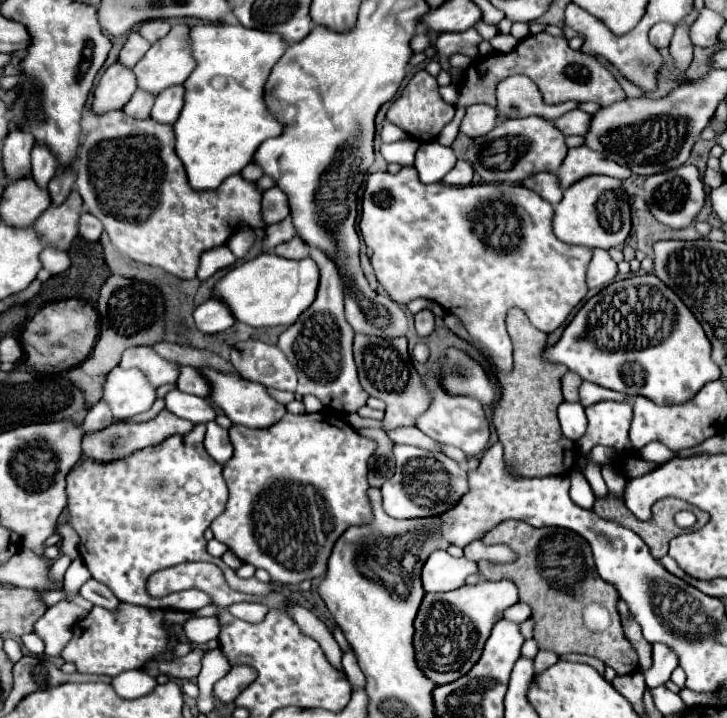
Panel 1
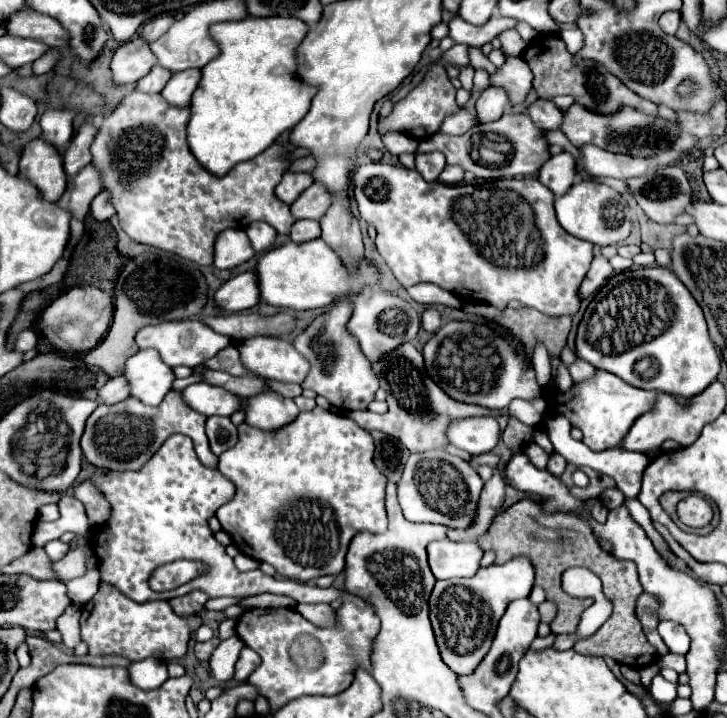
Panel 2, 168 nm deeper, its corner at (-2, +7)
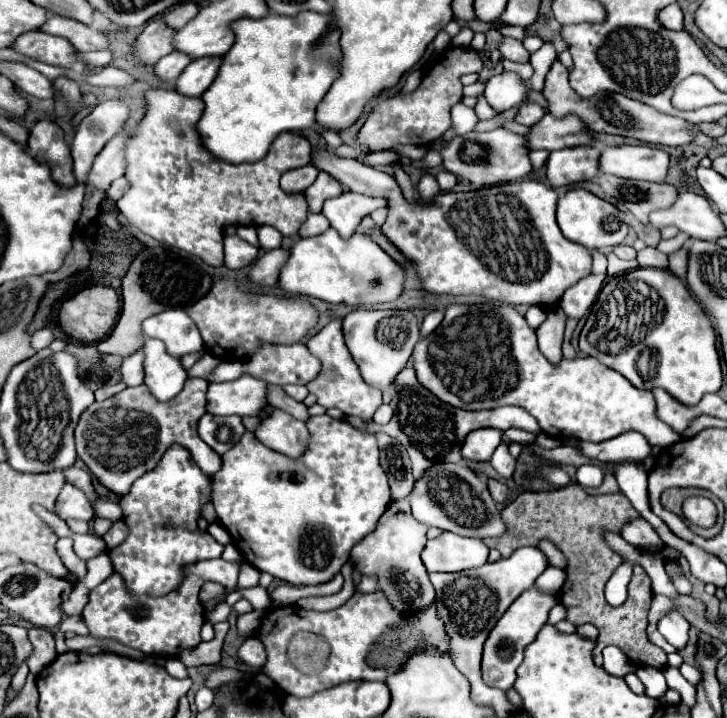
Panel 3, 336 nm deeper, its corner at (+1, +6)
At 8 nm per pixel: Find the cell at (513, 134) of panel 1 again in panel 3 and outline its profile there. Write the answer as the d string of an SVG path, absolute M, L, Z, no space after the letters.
M493 129L493 131L487 131L487 133L471 133L471 139L469 141L475 141L477 145L485 147L487 149L487 155L481 163L465 163L461 159L461 149L463 149L463 143L465 139L463 137L455 137L445 149L443 149L443 167L447 171L451 171L453 175L459 175L463 179L469 179L473 185L481 185L481 187L487 187L487 185L499 185L499 183L509 183L509 181L517 181L517 179L523 179L525 175L531 173L531 161L529 161L529 149L525 147L525 139L523 135L517 135L517 133L511 133L507 129Z

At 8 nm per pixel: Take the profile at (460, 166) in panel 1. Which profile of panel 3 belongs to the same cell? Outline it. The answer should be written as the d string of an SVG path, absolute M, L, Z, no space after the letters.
M441 171L437 175L437 183L439 183L441 191L451 191L455 187L455 183L457 183L457 177L453 173L449 173L449 171Z

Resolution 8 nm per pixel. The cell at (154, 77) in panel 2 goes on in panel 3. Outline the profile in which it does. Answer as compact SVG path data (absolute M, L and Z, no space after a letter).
M173 51L173 53L165 55L159 63L155 63L155 73L163 81L175 81L189 63L191 63L189 57L185 57L183 53Z

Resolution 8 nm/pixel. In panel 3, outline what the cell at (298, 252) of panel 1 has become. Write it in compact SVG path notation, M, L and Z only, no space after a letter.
M311 213L307 217L307 221L301 225L299 229L299 235L301 237L313 237L313 235L321 235L329 229L329 221L323 213Z

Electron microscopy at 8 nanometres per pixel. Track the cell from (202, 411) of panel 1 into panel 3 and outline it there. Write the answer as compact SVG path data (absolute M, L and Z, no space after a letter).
M241 375L225 383L209 383L207 411L213 415L261 415L269 409L267 387L267 381L253 375Z

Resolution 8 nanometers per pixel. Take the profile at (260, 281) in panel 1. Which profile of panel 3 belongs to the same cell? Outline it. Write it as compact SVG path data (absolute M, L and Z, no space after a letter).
M331 227L317 237L299 239L291 247L291 257L281 269L279 283L289 295L309 295L329 303L345 303L355 307L389 303L401 297L405 287L405 271L369 235L355 233L349 239L343 239Z

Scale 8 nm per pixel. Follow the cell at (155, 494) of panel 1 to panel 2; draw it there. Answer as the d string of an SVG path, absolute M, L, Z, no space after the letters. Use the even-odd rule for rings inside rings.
M172 434L156 454L134 472L102 472L96 470L90 476L90 482L96 486L100 494L110 502L110 518L106 524L92 528L92 550L98 560L98 570L102 582L116 586L122 594L132 598L134 602L150 602L150 600L170 600L176 596L190 594L194 590L202 590L210 598L222 596L256 596L262 592L284 594L294 598L296 602L316 604L316 602L332 602L342 592L336 588L318 588L314 584L304 584L288 578L266 576L260 570L240 572L236 570L232 558L224 552L224 546L216 542L212 530L208 528L208 518L216 514L216 510L232 500L234 484L228 482L218 468L204 466L192 446L192 440L182 434ZM178 558L186 560L202 560L210 566L210 576L200 576L190 580L188 584L178 586L170 592L154 592L148 586L148 578L164 562L172 562Z

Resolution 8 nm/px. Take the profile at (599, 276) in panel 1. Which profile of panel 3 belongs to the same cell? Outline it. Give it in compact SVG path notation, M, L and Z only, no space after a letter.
M587 275L579 283L575 283L571 289L567 289L559 301L567 317L581 319L595 301L603 281L605 281L605 275Z

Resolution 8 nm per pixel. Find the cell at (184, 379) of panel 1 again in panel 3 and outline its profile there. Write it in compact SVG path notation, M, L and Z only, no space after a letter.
M269 385L269 403L271 403L271 407L281 409L281 411L297 417L297 419L303 421L303 423L309 419L307 407L305 407L303 403L295 401L293 397L289 397L289 395L287 395L281 387L277 387L277 385Z

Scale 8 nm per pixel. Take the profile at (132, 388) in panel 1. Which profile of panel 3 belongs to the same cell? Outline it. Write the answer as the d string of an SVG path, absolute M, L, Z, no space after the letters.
M147 339L145 347L145 385L159 401L173 399L187 381L187 371L181 359L167 353L165 343Z

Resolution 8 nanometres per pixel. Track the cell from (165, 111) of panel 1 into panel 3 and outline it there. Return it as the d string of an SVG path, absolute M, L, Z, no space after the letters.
M201 57L201 61L193 61L185 67L185 73L177 79L177 93L187 97L201 97L203 91L215 81L223 57Z

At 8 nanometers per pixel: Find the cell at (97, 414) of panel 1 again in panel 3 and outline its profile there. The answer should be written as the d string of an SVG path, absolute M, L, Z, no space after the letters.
M139 349L137 353L125 357L123 365L121 365L121 373L123 373L123 383L127 383L129 387L137 387L143 383L143 349Z

